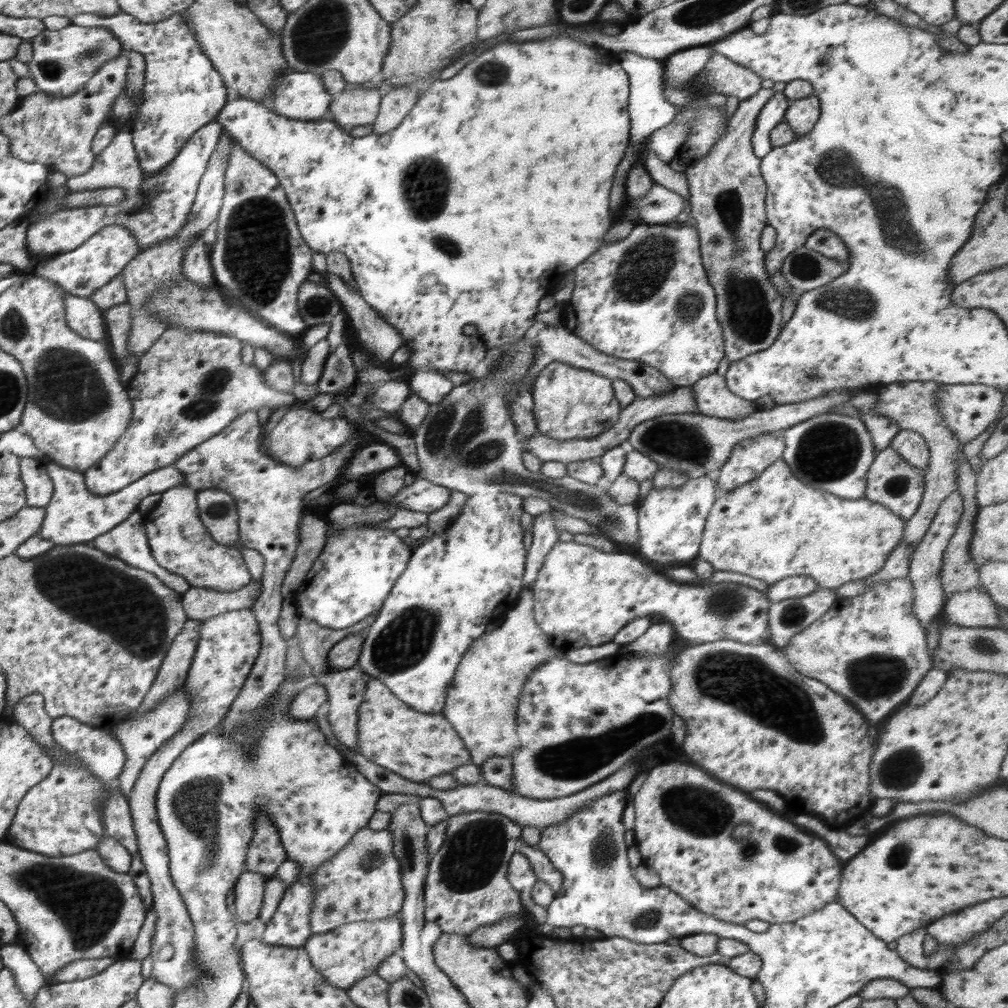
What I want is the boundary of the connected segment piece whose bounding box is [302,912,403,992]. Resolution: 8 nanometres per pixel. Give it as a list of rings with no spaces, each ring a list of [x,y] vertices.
[[[398,912],[390,918],[351,922],[324,934],[312,934],[302,947],[308,953],[314,970],[330,986],[348,992],[356,981],[374,974],[380,963],[396,953],[402,941],[402,921]]]

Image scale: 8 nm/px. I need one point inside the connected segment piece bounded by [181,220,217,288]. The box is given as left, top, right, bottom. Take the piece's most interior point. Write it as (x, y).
(196, 265)

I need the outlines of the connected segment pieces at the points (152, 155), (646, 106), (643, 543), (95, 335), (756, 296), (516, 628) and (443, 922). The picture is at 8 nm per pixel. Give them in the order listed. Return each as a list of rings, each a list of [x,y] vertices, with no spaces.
[[[186,10],[169,20],[145,24],[128,12],[116,15],[82,13],[71,19],[82,27],[106,27],[122,40],[124,50],[139,52],[145,59],[146,80],[142,88],[143,103],[138,118],[132,124],[133,142],[145,174],[162,172],[186,145],[186,142],[209,122],[215,120],[233,96],[222,76],[212,67],[202,52],[192,29],[186,22]]]
[[[630,51],[621,52],[618,57],[622,69],[628,73],[629,78],[630,146],[633,146],[638,153],[645,152],[646,142],[650,135],[671,122],[673,116],[677,115],[681,108],[670,104],[663,96],[664,78],[661,61],[642,58],[643,56]]]
[[[702,475],[702,478],[688,480],[680,490],[656,490],[653,487],[648,492],[637,506],[639,537],[636,546],[646,562],[668,564],[697,557],[709,511],[716,501],[716,489],[715,483]]]
[[[65,292],[68,325],[84,338],[102,341],[106,339],[106,328],[102,310],[90,299]]]
[[[760,88],[750,98],[741,100],[738,108],[729,118],[726,133],[702,160],[684,169],[688,190],[691,194],[690,221],[698,231],[700,252],[708,282],[716,293],[716,314],[723,330],[726,358],[740,360],[749,354],[766,350],[781,330],[782,296],[772,284],[765,270],[765,253],[759,245],[764,228],[767,227],[765,198],[767,186],[760,172],[760,158],[753,153],[752,133],[761,108],[772,98],[775,92],[769,88]]]
[[[531,589],[519,591],[518,603],[508,611],[499,626],[480,635],[464,653],[453,679],[446,689],[446,700],[442,710],[446,720],[454,727],[458,736],[464,741],[466,751],[470,754],[469,763],[480,767],[492,757],[508,757],[519,749],[517,737],[516,711],[523,686],[533,670],[543,662],[561,653],[534,621],[533,593]]]
[[[485,810],[449,817],[444,842],[430,858],[428,874],[425,878],[423,889],[426,920],[438,925],[443,933],[469,935],[501,918],[523,912],[525,910],[523,898],[512,888],[507,879],[507,868],[520,841],[522,829],[522,826],[514,824],[509,818]]]

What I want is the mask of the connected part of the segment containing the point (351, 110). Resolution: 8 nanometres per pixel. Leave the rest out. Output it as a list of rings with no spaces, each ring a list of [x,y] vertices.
[[[374,79],[350,85],[334,97],[328,117],[344,131],[350,132],[356,126],[372,124],[379,115],[379,104],[384,99],[385,92]]]

